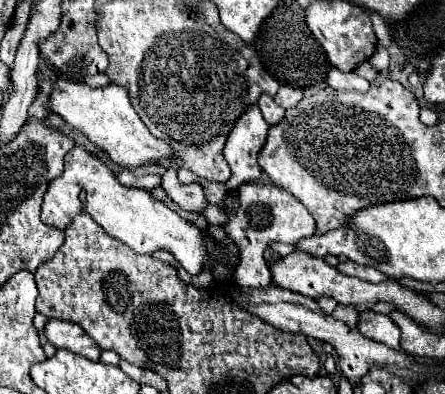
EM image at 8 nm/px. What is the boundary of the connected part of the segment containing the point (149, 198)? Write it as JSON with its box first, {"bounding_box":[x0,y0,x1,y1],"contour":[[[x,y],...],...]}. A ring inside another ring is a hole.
{"bounding_box":[42,147,232,281],"contour":[[[72,147],[68,155],[64,157],[66,169],[60,177],[56,177],[42,203],[42,221],[50,227],[56,229],[66,229],[76,215],[82,213],[82,201],[80,201],[80,191],[86,191],[86,211],[90,217],[114,239],[120,239],[126,243],[132,251],[136,253],[154,253],[154,251],[168,251],[176,257],[176,261],[190,273],[198,275],[206,267],[210,267],[214,279],[218,281],[230,281],[232,271],[228,265],[228,251],[224,243],[214,239],[214,251],[210,253],[206,249],[206,237],[196,223],[184,219],[176,211],[172,211],[168,205],[164,205],[160,199],[156,199],[152,193],[146,189],[138,187],[124,187],[116,181],[116,175],[110,167],[104,165],[102,159],[90,155],[82,147]]]}

